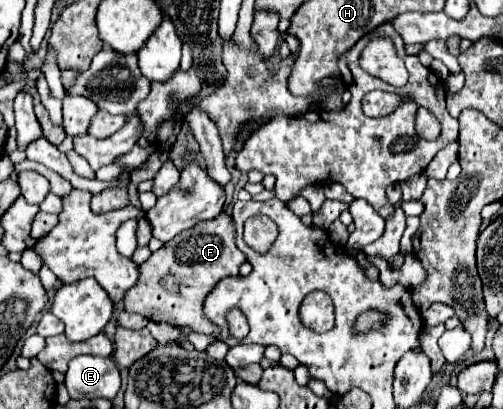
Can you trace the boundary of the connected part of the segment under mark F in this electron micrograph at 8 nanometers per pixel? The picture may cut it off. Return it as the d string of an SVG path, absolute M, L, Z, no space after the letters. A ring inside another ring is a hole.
M222 212L218 218L212 218L210 222L198 222L198 226L184 230L168 244L164 244L160 250L152 252L152 256L138 266L140 270L138 282L124 294L124 306L130 308L130 312L142 314L152 322L190 326L200 334L214 334L216 332L214 326L206 322L206 318L202 316L204 298L222 278L236 276L238 268L244 262L246 262L244 254L236 248L234 220L230 218L230 214ZM166 272L172 272L180 278L180 286L176 292L166 292L160 286L160 278Z

